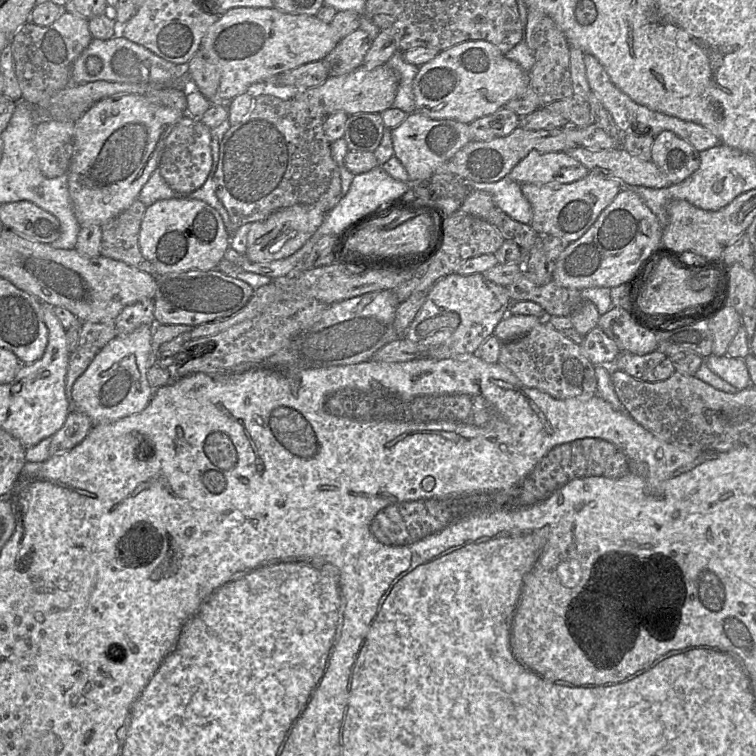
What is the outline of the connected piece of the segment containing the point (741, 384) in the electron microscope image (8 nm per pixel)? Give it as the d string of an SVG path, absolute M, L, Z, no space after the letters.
M711 355L707 358L707 366L739 391L752 385L747 365L742 358Z

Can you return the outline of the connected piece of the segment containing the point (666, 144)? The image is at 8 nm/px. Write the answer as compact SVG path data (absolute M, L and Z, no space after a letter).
M663 131L655 137L651 157L671 184L686 180L700 166L700 152L671 131Z

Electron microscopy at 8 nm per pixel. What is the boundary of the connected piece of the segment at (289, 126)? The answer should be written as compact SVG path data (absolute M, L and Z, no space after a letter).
M260 95L254 98L250 112L239 123L228 128L219 142L219 157L213 178L215 193L227 210L232 223L232 233L235 233L235 231L245 223L253 223L255 221L264 220L274 211L289 206L297 204L310 205L324 213L327 213L339 203L342 198L341 176L338 165L332 156L331 143L326 138L323 130L323 124L326 116L327 114L323 111L323 109L317 106L309 106L305 102L297 101L295 99L281 99L273 95Z

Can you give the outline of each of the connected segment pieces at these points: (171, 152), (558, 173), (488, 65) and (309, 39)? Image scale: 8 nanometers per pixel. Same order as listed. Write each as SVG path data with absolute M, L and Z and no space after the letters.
M184 115L165 140L158 170L168 186L180 193L191 193L206 181L212 163L211 131L199 118Z
M533 152L522 159L508 176L519 184L569 184L586 177L589 172L568 152Z
M470 40L455 45L419 67L413 80L416 111L432 119L451 119L470 124L478 118L493 114L530 86L529 75L515 61L505 57L500 50L485 40Z
M236 7L209 27L201 51L219 68L218 102L227 103L255 83L273 80L285 71L322 60L341 40L335 29L315 15L290 14L276 8Z

